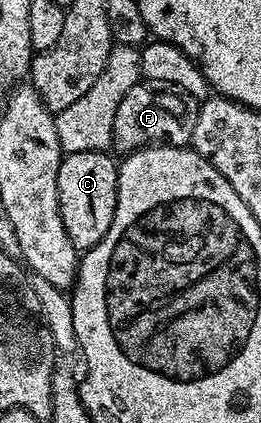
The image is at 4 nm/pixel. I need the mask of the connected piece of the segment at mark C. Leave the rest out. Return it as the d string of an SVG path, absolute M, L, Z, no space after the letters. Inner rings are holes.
M95 151L68 153L59 165L57 195L61 203L61 219L77 251L86 251L101 243L101 239L105 239L105 231L109 231L109 223L113 223L119 190L119 167L116 158L109 156L106 152Z

